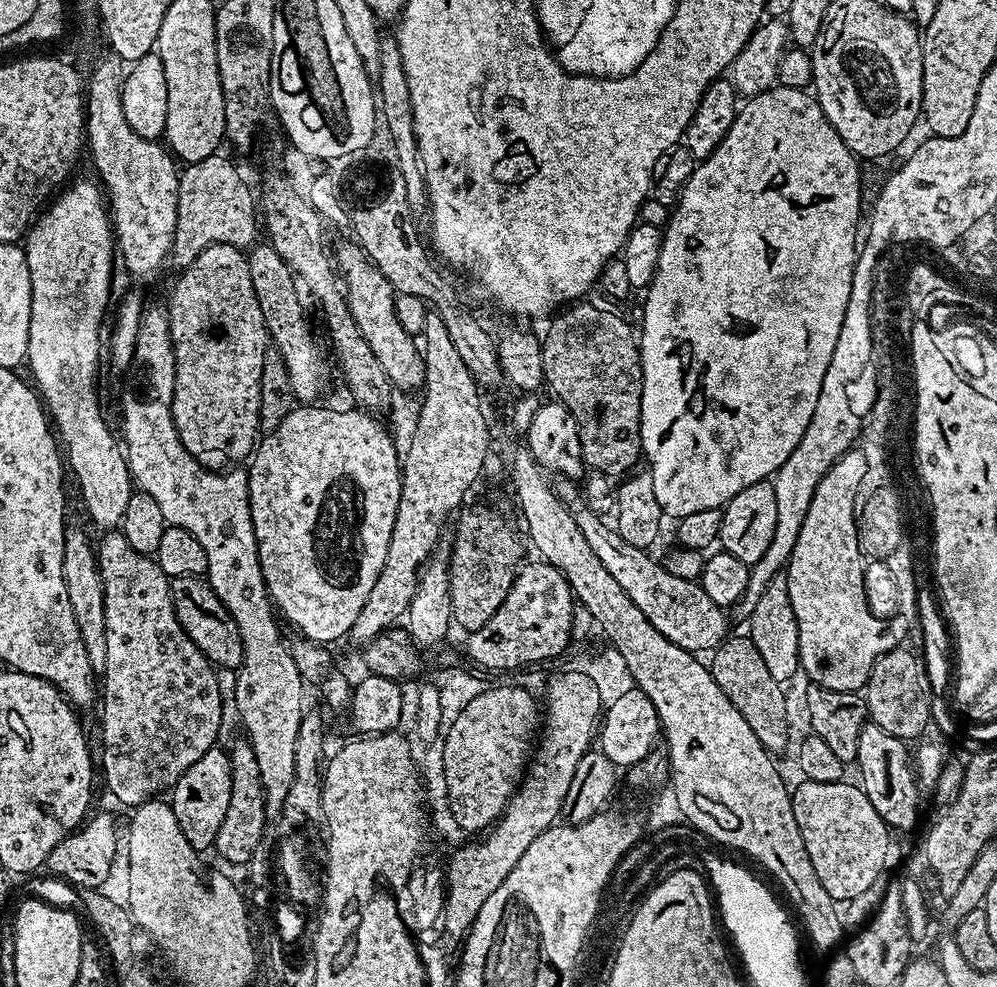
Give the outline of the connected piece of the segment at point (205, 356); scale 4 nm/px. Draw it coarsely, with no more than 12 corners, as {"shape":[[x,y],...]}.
{"shape":[[233,244],[172,288],[172,417],[200,467],[258,443],[270,337]]}

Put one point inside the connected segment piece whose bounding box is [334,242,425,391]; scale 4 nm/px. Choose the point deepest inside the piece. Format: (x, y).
(372, 300)

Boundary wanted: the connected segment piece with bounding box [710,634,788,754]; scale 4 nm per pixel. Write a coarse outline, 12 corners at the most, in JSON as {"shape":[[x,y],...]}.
{"shape":[[747,635],[711,653],[714,682],[769,754],[788,744],[781,685]]}

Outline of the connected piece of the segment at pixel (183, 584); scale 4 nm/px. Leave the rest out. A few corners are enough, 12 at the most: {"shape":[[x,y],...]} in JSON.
{"shape":[[173,576],[178,622],[216,668],[239,669],[238,626],[207,579]]}

